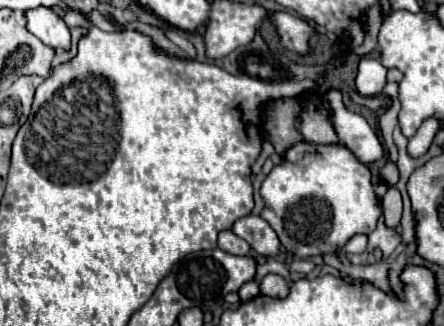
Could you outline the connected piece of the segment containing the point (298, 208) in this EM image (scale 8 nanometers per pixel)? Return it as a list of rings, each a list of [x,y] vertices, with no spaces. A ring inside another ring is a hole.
[[[308,141],[294,143],[280,165],[266,175],[260,195],[264,199],[262,217],[274,227],[282,247],[296,257],[316,257],[338,251],[350,237],[372,233],[382,215],[370,171],[342,145],[316,145]],[[292,209],[292,237],[288,213]]]

